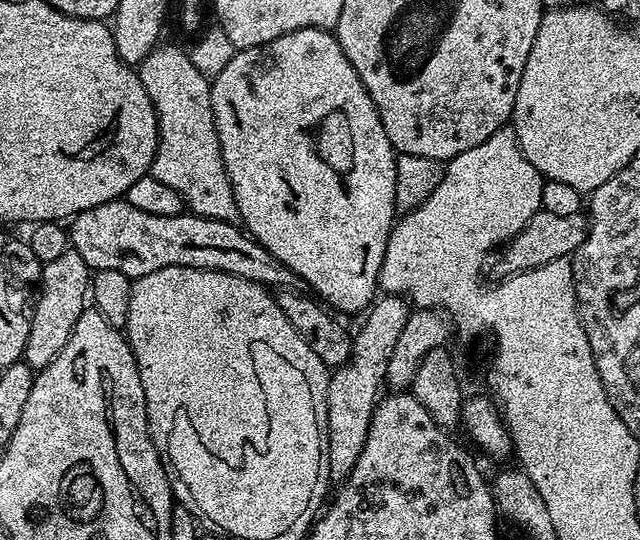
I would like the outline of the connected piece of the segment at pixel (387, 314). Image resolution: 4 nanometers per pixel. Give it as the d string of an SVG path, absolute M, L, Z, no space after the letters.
M381 295L374 300L364 314L365 322L358 333L352 334L353 346L349 357L329 374L327 387L327 463L329 479L333 483L344 482L351 475L363 443L367 441L369 423L377 407L379 394L385 385L387 363L391 363L391 351L399 343L403 323L407 323L411 312L408 300L397 295Z

